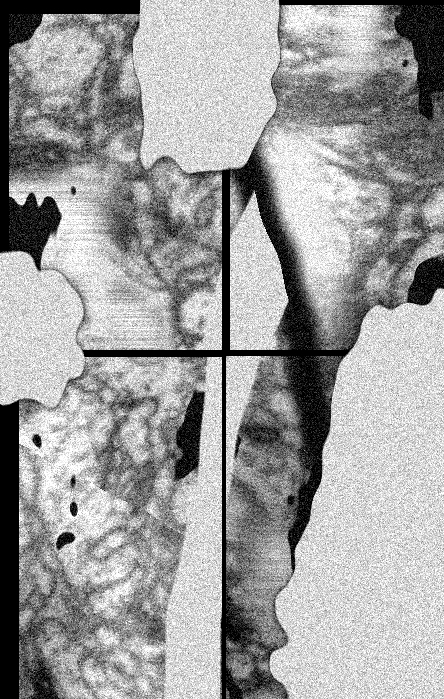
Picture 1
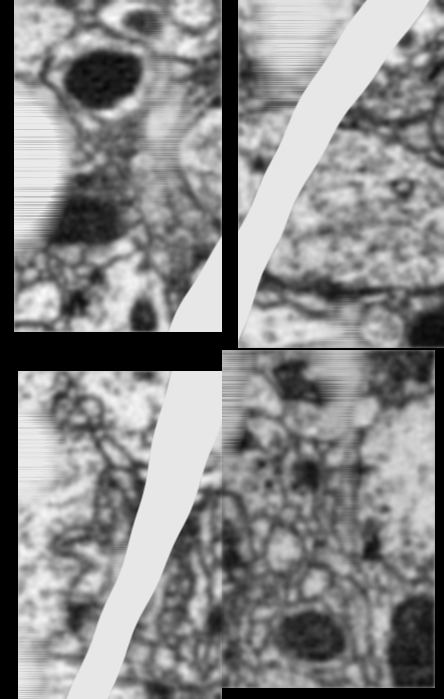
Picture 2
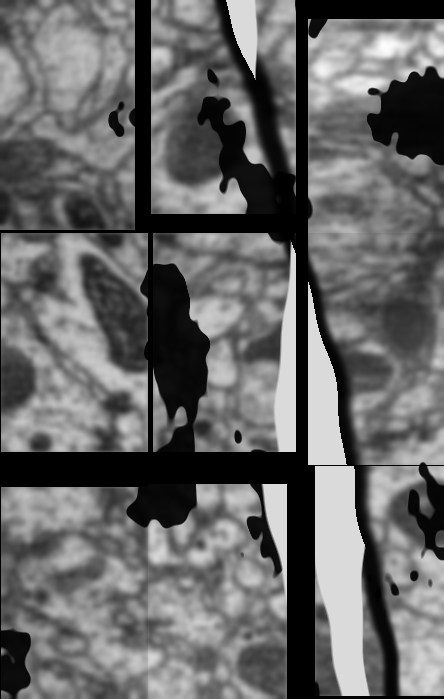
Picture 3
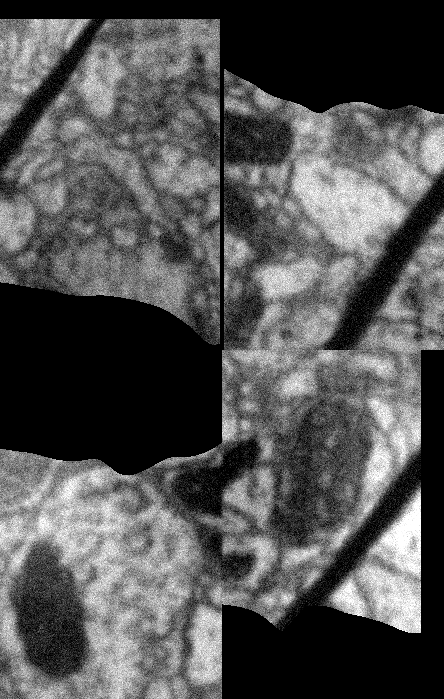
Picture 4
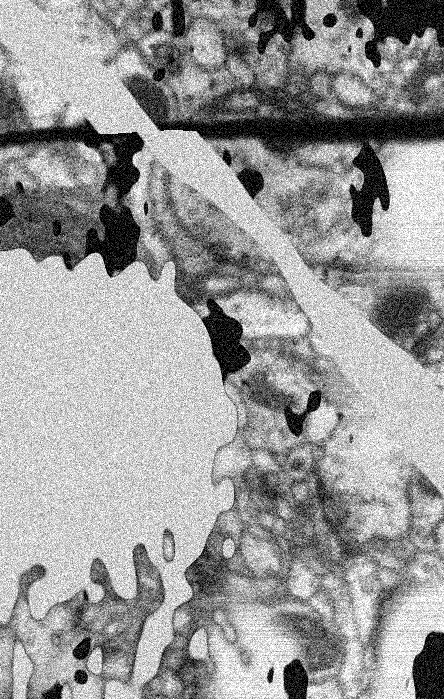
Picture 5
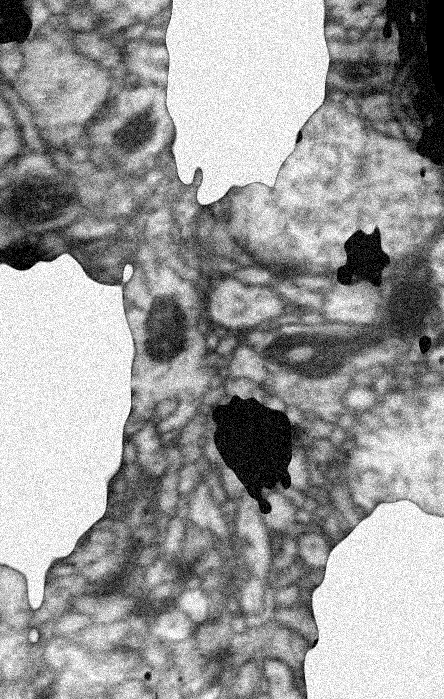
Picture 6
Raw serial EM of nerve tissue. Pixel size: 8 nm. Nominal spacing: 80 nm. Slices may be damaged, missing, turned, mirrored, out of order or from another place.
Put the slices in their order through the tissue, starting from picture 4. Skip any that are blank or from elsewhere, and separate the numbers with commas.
4, 5, 2, 6, 1, 3

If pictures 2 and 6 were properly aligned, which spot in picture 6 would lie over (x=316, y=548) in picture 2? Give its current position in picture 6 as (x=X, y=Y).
(x=314, y=510)

